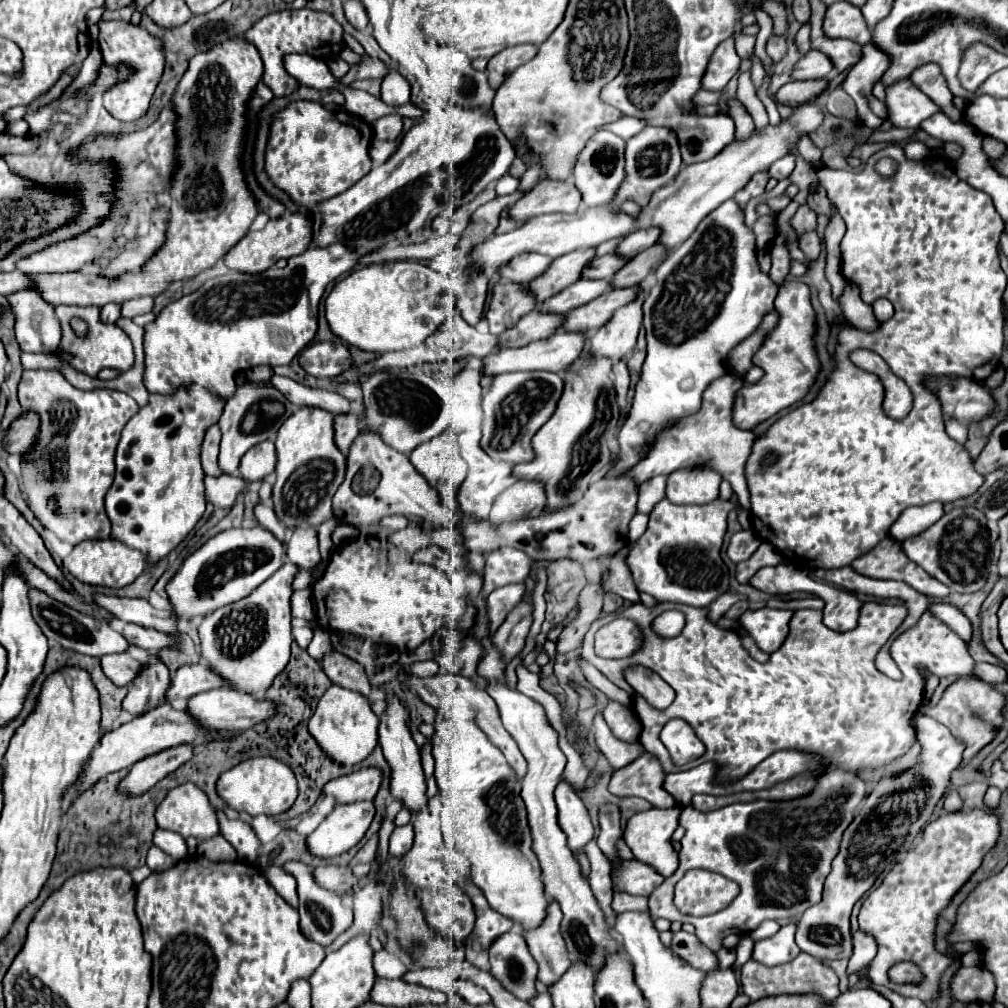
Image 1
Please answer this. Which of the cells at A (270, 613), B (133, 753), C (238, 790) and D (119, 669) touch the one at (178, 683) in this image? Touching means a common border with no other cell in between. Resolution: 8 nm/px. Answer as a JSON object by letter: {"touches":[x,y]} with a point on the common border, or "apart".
{"A":{"touches":[218,674]},"B":{"touches":[172,706]},"C":"apart","D":"apart"}

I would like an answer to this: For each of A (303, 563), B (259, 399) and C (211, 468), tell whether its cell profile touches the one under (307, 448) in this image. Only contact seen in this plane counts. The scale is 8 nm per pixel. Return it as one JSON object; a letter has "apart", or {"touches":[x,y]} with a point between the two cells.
{"A":{"touches":[302,528]},"B":{"touches":[285,419]},"C":"apart"}

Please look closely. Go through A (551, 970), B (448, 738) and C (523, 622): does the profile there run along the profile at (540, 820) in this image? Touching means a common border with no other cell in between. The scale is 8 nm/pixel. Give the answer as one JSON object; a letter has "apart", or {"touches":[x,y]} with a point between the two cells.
{"A":{"touches":[560,931]},"B":{"touches":[532,841]},"C":{"touches":[498,651]}}

